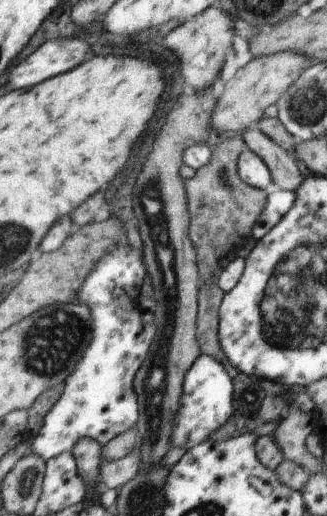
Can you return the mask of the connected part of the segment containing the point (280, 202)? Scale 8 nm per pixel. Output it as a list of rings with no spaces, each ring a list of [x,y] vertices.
[[[271,188],[267,194],[267,201],[258,214],[254,225],[251,227],[252,238],[260,240],[261,237],[272,229],[278,220],[289,211],[295,198],[294,192]]]

